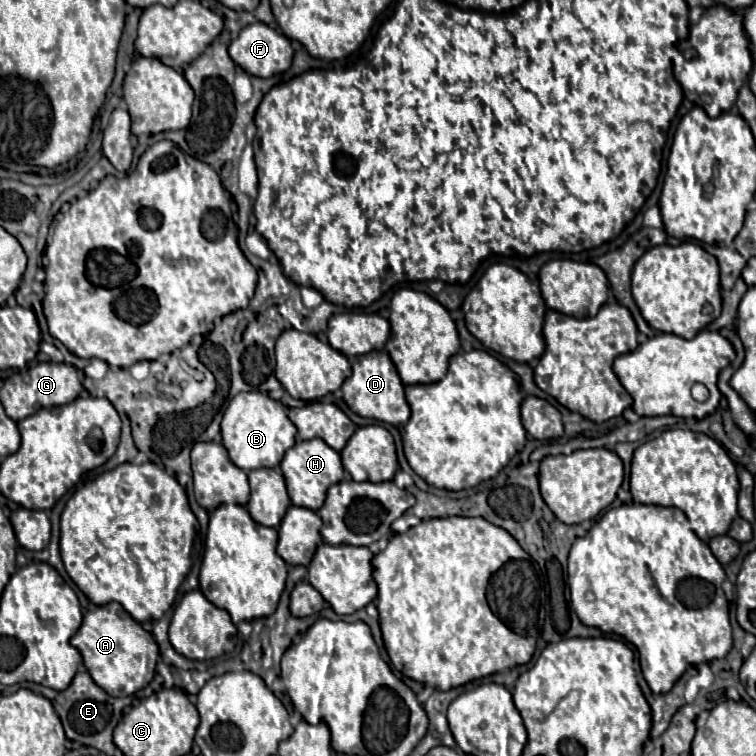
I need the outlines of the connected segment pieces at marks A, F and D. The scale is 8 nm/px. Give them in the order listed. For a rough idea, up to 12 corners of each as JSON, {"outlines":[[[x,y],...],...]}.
{"outlines":[[[119,602],[89,610],[71,642],[95,684],[129,696],[159,646]],[[263,22],[245,26],[229,56],[247,74],[289,70],[293,48]],[[385,350],[351,358],[343,400],[355,414],[401,426],[405,386]]]}

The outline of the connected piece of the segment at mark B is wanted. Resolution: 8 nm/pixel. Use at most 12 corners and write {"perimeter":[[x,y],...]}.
{"perimeter":[[239,392],[221,421],[241,470],[277,468],[297,428],[281,402]]}

